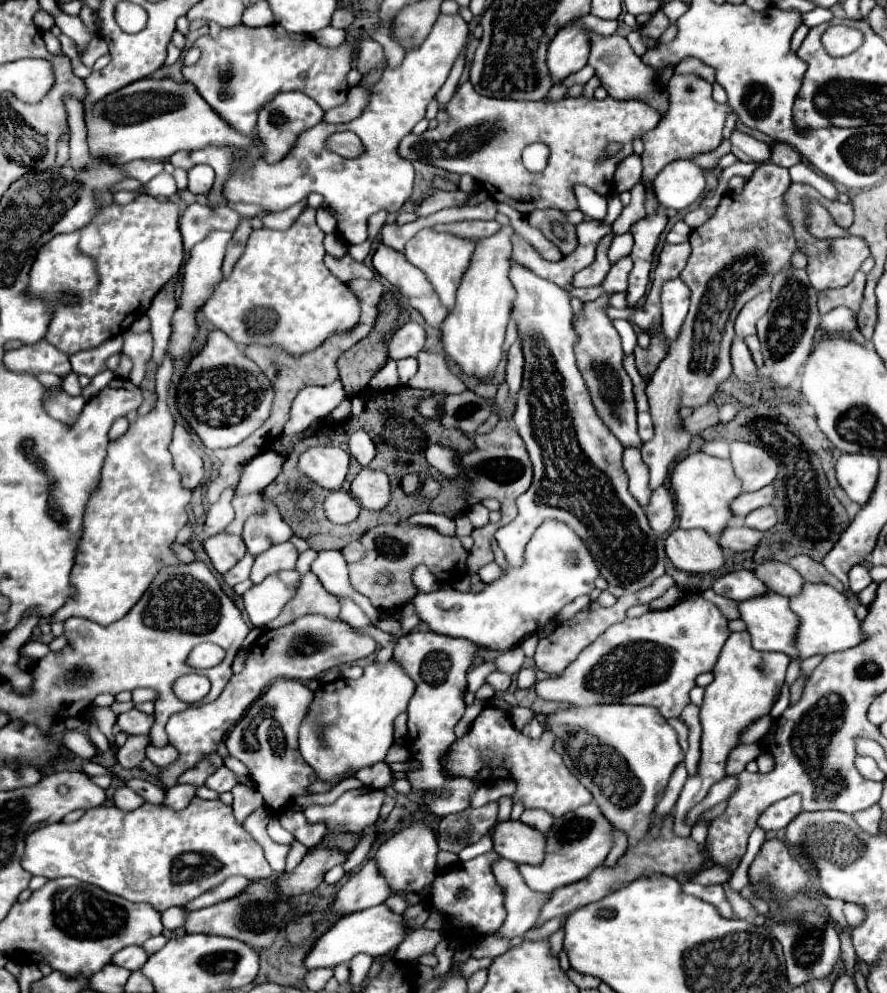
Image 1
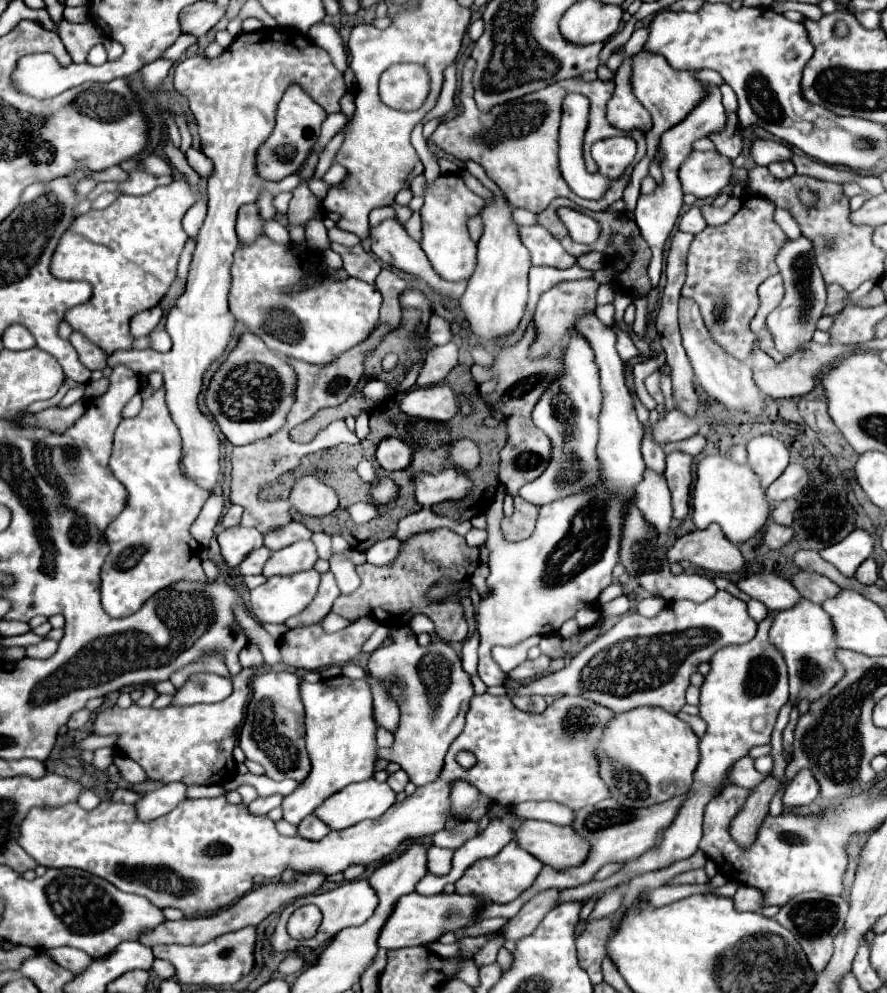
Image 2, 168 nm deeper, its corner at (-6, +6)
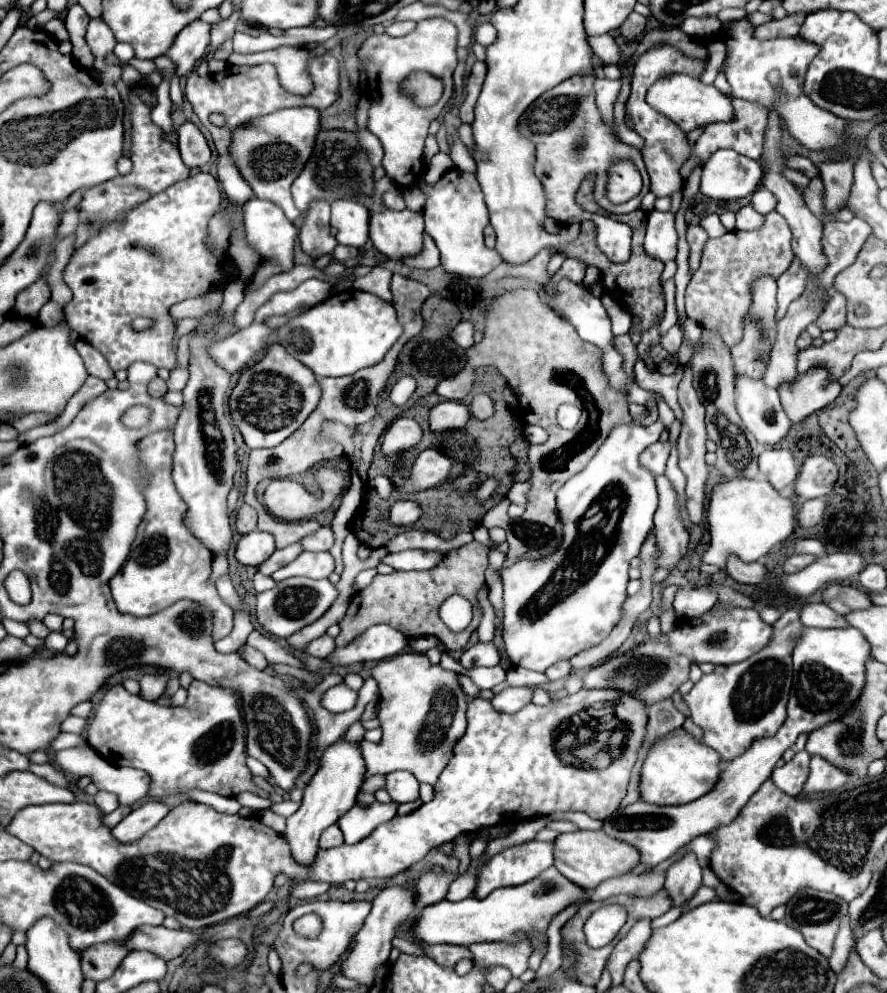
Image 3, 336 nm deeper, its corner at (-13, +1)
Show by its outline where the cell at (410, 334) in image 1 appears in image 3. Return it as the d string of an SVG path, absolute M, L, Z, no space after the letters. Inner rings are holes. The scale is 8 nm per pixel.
M460 321L460 325L456 325L452 329L452 341L456 341L456 345L460 345L462 349L466 349L474 343L472 335L474 335L474 325L470 321Z

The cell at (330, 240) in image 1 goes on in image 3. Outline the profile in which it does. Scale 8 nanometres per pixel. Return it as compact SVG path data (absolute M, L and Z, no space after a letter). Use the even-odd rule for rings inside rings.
M312 201L298 237L300 237L302 251L308 253L312 259L318 259L334 251L338 241L330 235L330 203L328 201Z

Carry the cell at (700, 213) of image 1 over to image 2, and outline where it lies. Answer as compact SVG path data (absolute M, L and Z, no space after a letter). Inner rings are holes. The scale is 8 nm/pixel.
M731 196L729 202L723 208L715 208L711 204L705 204L705 206L701 206L701 212L703 212L703 216L705 216L709 226L723 226L725 222L729 222L739 212L741 204L743 204L741 198Z

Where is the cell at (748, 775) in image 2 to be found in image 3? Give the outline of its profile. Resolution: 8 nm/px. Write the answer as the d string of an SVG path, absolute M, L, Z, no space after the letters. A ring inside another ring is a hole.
M796 751L792 761L784 763L782 767L776 767L772 771L772 783L782 789L788 795L798 795L802 789L804 779L808 777L808 763L810 763L810 755L806 751Z

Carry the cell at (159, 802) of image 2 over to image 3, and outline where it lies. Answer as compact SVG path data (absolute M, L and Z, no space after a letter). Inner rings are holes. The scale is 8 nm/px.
M146 801L142 807L134 809L130 815L126 815L114 829L114 837L118 841L136 841L144 833L148 833L152 827L162 821L164 815L168 815L170 807L162 801Z

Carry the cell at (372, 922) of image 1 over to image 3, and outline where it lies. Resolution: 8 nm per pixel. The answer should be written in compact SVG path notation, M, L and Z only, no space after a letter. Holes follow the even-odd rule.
M550 867L540 877L520 887L502 887L502 889L492 891L484 899L474 899L474 897L466 897L462 901L442 899L434 905L428 905L414 919L412 927L406 933L406 939L418 941L422 945L448 943L448 945L466 947L466 945L480 943L480 941L512 941L512 937L516 937L518 931L524 931L530 937L532 945L536 945L538 939L532 937L532 931L546 933L550 919L558 911L582 899L586 899L584 889L570 883L554 867Z

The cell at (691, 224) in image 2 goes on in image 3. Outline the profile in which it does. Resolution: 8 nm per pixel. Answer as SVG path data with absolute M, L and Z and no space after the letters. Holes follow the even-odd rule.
M716 213L704 215L704 217L700 219L700 227L708 233L708 237L720 237L720 235L726 233L726 229L724 229L724 225L720 223L720 219L718 219Z

